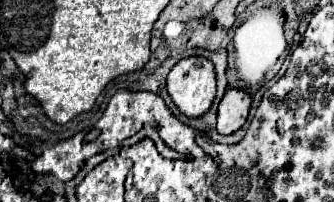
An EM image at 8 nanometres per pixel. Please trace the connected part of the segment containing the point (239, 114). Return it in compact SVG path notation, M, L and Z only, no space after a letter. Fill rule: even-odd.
M227 90L217 112L217 132L219 134L233 134L237 132L249 116L251 94L245 90Z

